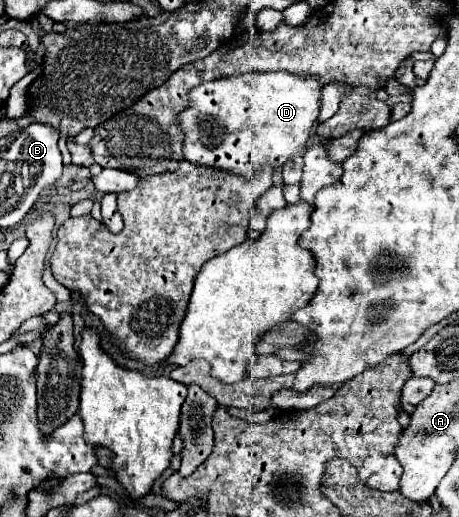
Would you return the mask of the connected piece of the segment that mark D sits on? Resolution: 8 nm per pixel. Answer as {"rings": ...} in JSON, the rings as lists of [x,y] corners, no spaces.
{"rings":[[[246,72],[240,76],[226,76],[202,82],[188,92],[190,106],[178,114],[178,124],[184,134],[182,152],[190,162],[202,166],[220,166],[232,170],[234,174],[256,176],[262,164],[272,164],[274,168],[284,166],[294,154],[304,154],[310,130],[320,114],[320,98],[324,84],[316,76],[300,76],[292,72]]]}

